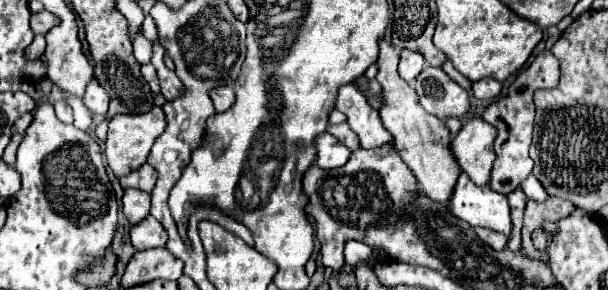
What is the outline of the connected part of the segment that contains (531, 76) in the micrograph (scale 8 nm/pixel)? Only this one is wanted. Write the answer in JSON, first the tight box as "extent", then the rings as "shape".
{"extent":[484,51,560,193],"shape":[[[542,51],[530,67],[526,67],[516,81],[510,85],[508,95],[500,97],[496,103],[488,105],[484,111],[484,119],[492,123],[498,129],[498,137],[494,141],[494,151],[496,151],[496,161],[492,169],[492,179],[490,179],[490,189],[498,193],[510,193],[520,183],[532,173],[532,159],[528,155],[528,147],[532,141],[532,129],[534,129],[534,91],[538,89],[552,89],[560,81],[560,69],[558,69],[558,59],[550,51]]]}

